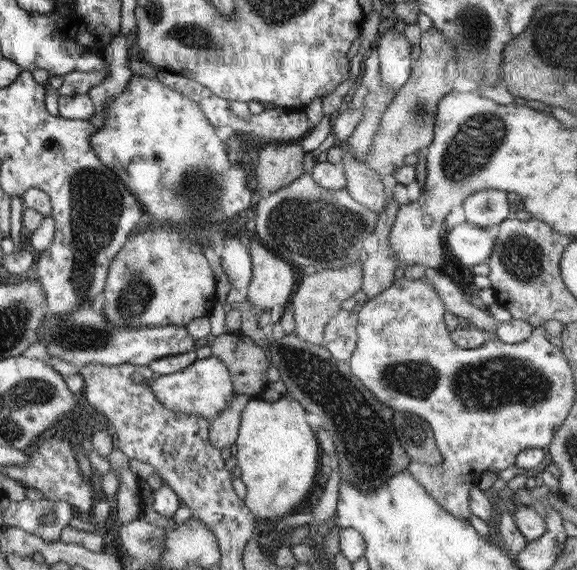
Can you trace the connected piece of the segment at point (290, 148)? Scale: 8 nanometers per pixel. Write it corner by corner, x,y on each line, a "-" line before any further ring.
298,142
266,143
261,146
256,164
259,188
266,188
272,193
292,184
304,174
302,162
305,154

